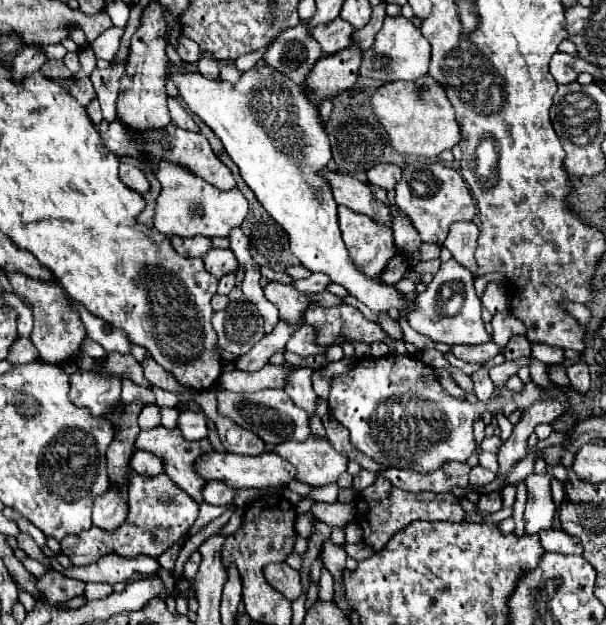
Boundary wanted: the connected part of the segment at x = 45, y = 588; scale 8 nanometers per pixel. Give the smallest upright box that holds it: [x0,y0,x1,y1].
[38,571,84,605]

